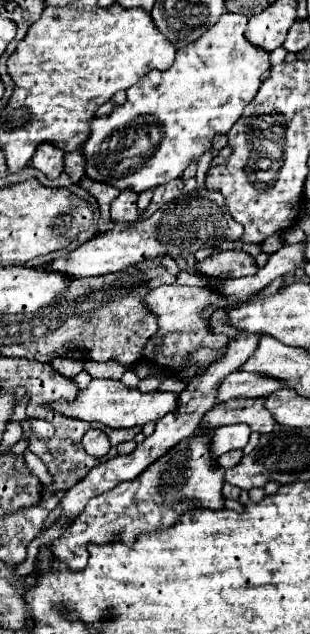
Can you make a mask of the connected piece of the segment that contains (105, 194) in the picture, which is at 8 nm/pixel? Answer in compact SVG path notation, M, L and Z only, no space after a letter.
M83 177L79 181L79 185L87 191L93 193L93 197L97 199L99 207L101 207L101 219L99 219L99 231L105 231L107 229L107 223L109 223L109 207L113 203L113 199L119 195L119 189L113 189L113 185L101 185L97 181L89 181L87 177Z

